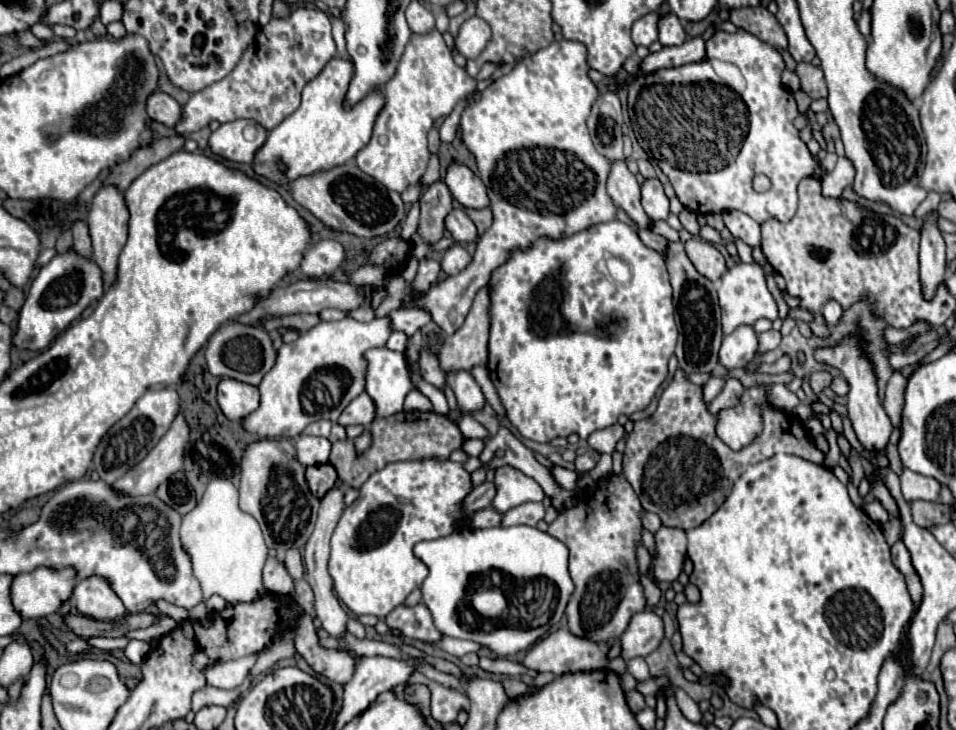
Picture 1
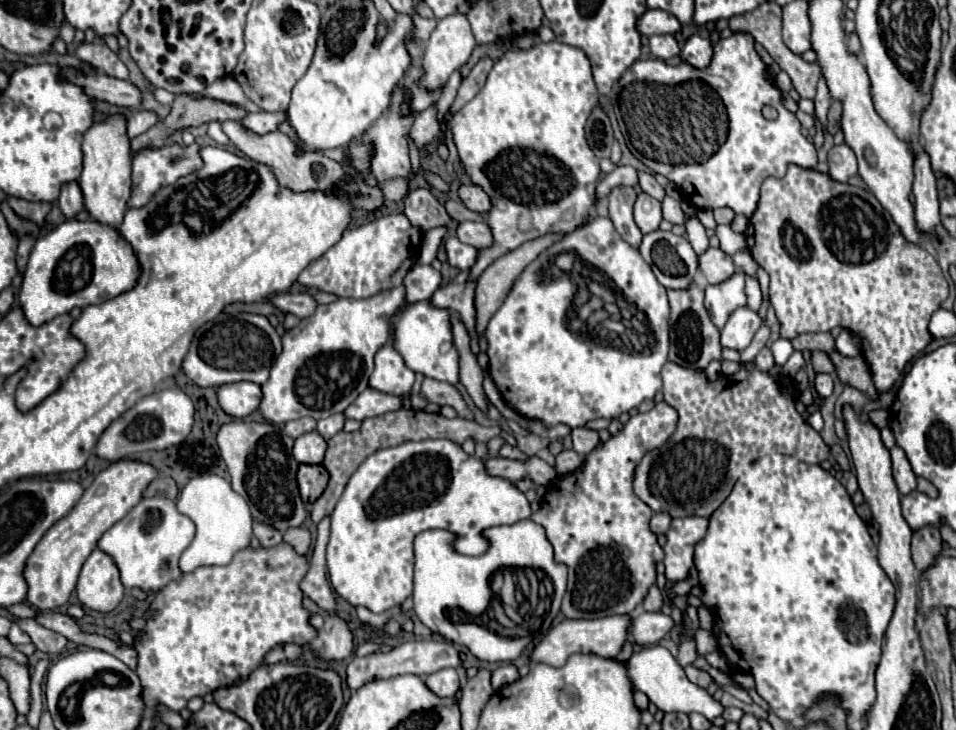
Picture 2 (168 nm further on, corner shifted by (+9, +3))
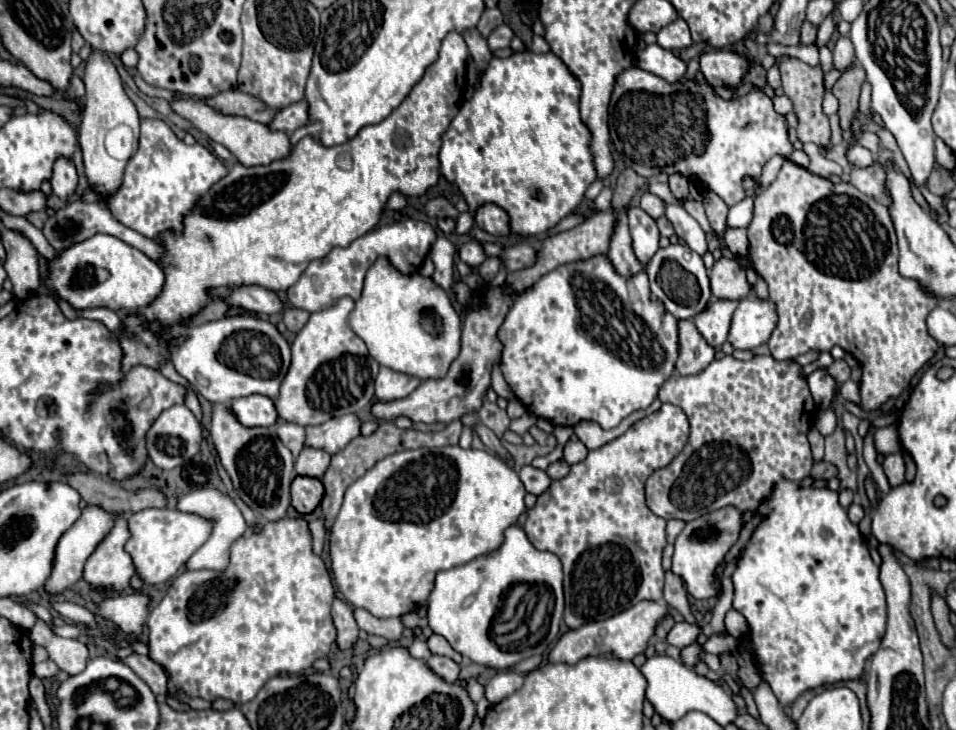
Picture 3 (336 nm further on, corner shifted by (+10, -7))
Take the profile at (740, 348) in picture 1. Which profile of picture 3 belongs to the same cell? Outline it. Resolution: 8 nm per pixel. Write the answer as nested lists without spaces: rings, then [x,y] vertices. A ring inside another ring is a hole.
[[[741,299],[731,321],[729,343],[735,349],[755,349],[769,341],[777,325],[777,311],[769,299]]]

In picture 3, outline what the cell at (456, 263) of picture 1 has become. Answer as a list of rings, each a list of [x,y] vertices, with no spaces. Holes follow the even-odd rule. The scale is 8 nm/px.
[[[473,239],[473,241],[467,241],[465,245],[459,247],[459,257],[461,257],[461,261],[465,261],[465,263],[471,265],[473,269],[477,269],[477,267],[485,261],[487,255],[485,255],[481,243]]]

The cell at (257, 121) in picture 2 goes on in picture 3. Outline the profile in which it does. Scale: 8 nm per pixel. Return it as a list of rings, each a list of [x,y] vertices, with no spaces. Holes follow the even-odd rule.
[[[305,99],[285,107],[283,111],[279,111],[275,115],[275,119],[269,123],[271,129],[275,131],[285,131],[285,133],[291,133],[303,125],[309,123],[309,103]]]

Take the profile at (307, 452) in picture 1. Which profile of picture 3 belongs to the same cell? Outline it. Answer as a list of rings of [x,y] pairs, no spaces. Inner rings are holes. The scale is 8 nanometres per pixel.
[[[305,447],[299,455],[299,459],[295,461],[295,471],[299,475],[305,475],[305,477],[315,477],[315,479],[321,479],[327,471],[331,463],[331,455],[321,451],[321,449],[311,449],[311,447]]]

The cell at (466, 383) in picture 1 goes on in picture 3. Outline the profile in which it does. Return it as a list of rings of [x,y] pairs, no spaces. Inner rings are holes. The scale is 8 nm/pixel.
[[[379,257],[367,271],[365,287],[361,299],[355,303],[355,311],[349,317],[349,325],[365,341],[369,353],[375,357],[379,365],[419,377],[423,381],[445,377],[451,361],[459,355],[461,349],[461,319],[455,307],[451,305],[449,293],[439,285],[433,285],[431,277],[423,277],[421,273],[405,275],[399,269],[393,269],[387,257]]]

